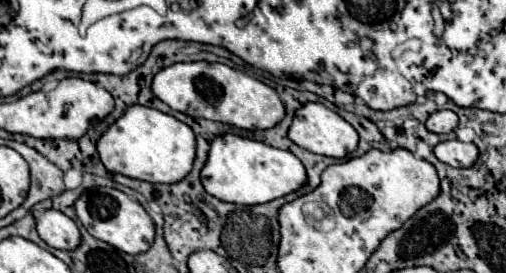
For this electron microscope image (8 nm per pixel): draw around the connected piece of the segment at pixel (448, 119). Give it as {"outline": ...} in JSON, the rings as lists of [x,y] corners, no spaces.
{"outline":[[[437,111],[429,115],[425,127],[433,133],[451,133],[457,127],[457,115],[453,111]]]}

